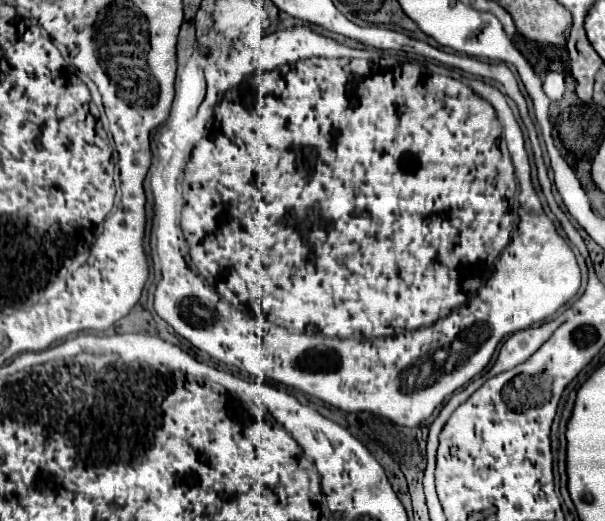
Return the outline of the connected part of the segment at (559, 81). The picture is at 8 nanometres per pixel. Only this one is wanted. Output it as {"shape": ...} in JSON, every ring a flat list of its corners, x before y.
{"shape":[[550,71,544,78,544,92,550,100,560,100,565,91,565,77,560,72]]}

